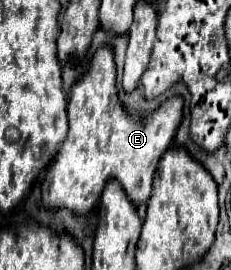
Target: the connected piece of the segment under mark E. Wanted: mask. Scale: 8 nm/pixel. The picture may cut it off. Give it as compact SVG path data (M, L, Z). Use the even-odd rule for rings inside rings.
M103 45L93 55L89 69L69 93L69 135L45 171L41 185L45 207L67 207L77 215L89 213L101 197L107 179L117 179L127 197L137 205L149 199L151 181L161 155L171 147L181 123L183 99L171 97L147 117L137 117L119 103L115 87L113 47Z

